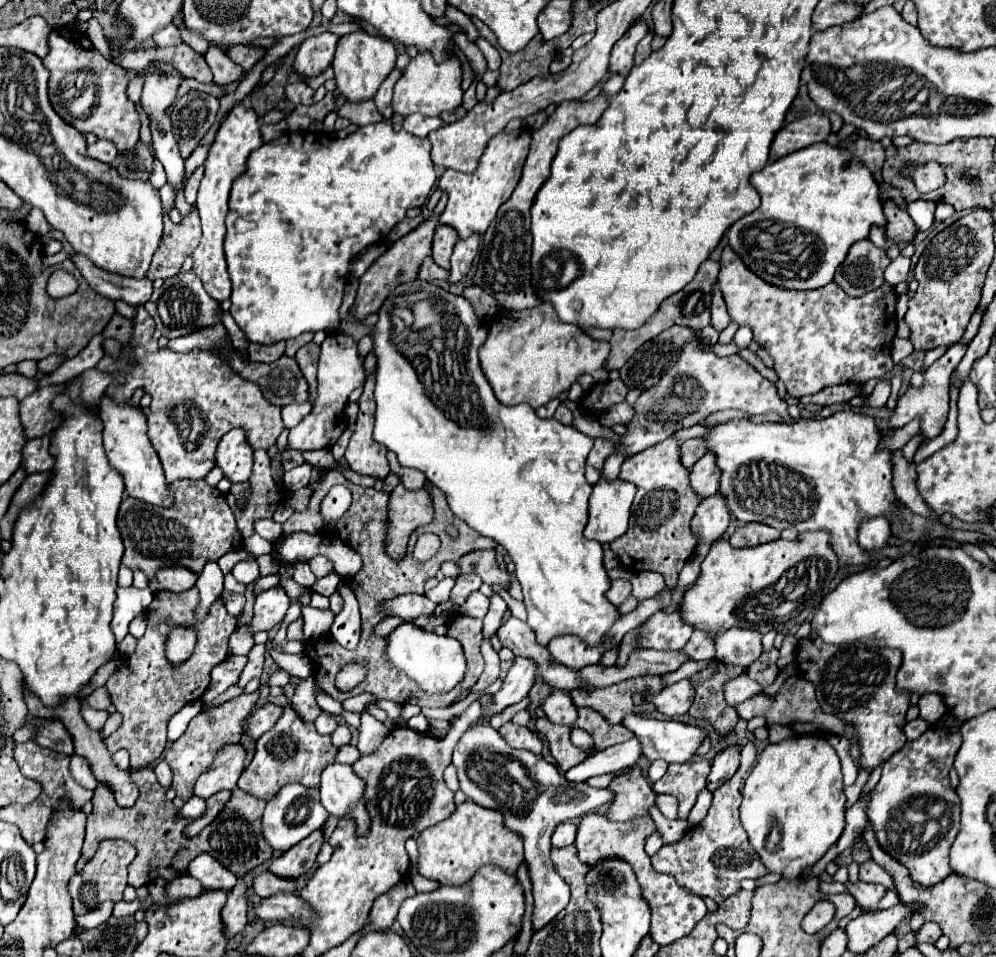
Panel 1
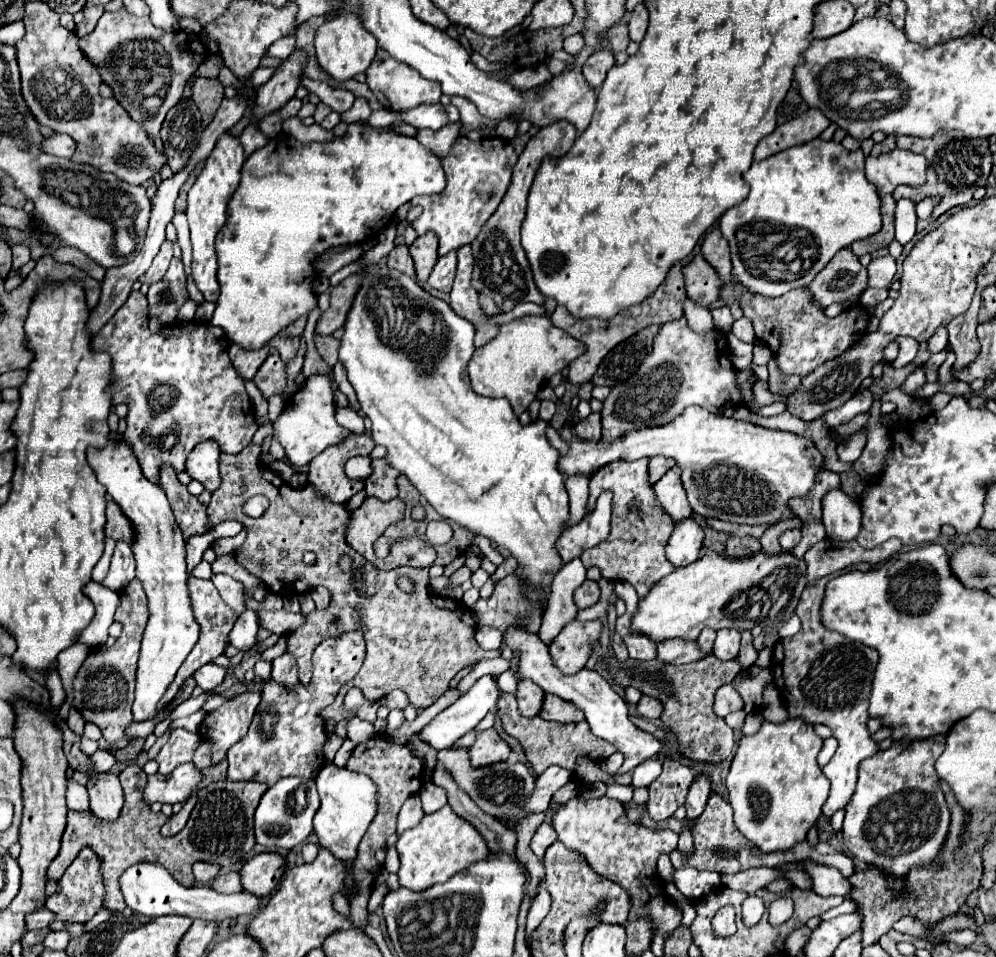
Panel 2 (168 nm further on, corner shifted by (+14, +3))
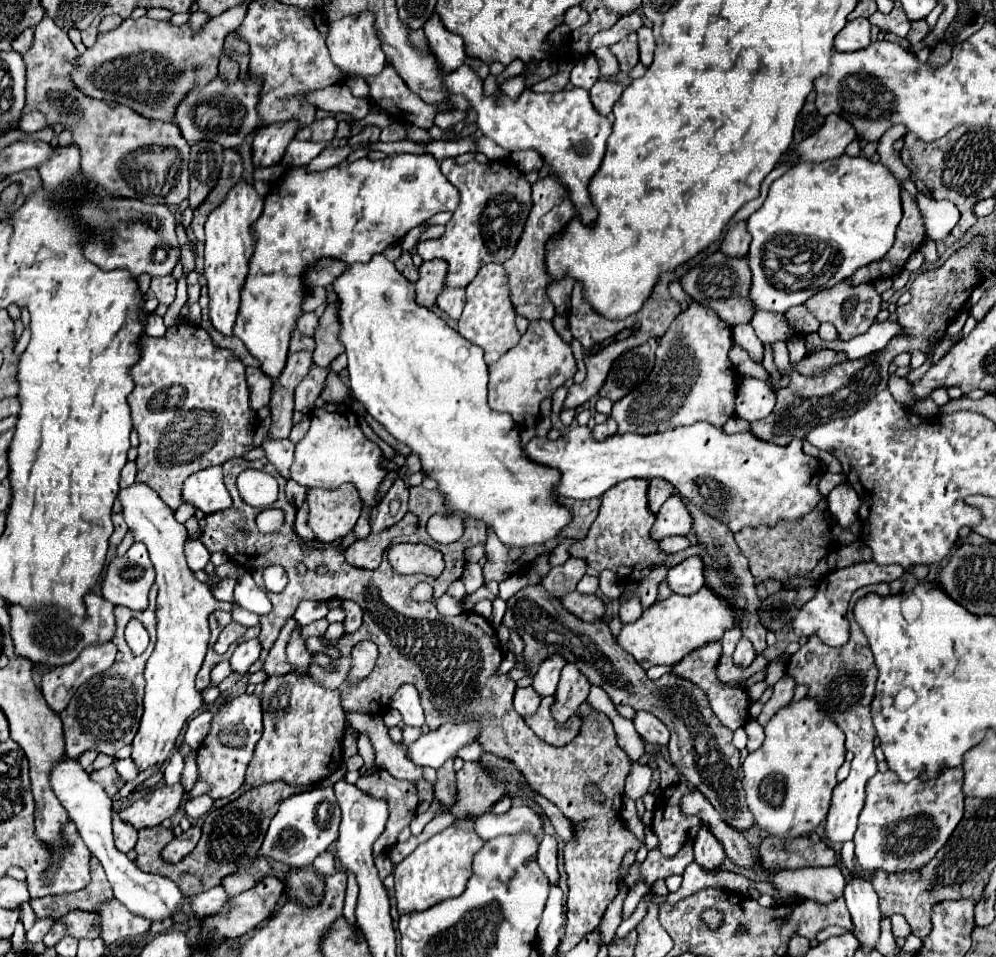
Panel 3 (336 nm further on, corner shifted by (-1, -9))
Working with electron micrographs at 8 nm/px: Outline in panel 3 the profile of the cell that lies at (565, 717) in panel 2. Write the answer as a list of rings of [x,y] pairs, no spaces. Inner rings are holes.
[[[547,696],[541,700],[541,706],[539,706],[539,712],[531,718],[527,718],[525,722],[533,728],[533,732],[545,740],[547,744],[553,744],[553,746],[563,746],[567,742],[571,742],[579,732],[581,732],[581,726],[583,726],[583,720],[579,716],[571,716],[567,722],[557,722],[553,718],[553,704],[555,704],[555,698],[553,696]]]

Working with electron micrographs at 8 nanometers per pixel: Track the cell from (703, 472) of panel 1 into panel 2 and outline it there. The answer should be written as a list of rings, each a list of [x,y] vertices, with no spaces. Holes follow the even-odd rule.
[[[672,468],[670,472],[666,472],[656,484],[654,484],[654,492],[656,492],[656,500],[660,502],[664,514],[668,514],[672,518],[672,522],[680,522],[686,520],[692,514],[692,508],[686,500],[686,492],[680,484],[680,468]]]

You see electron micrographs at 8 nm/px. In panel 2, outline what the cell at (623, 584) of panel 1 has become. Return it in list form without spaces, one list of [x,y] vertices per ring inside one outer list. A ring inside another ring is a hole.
[[[584,580],[584,584],[580,588],[576,588],[576,592],[574,592],[574,600],[576,600],[576,608],[578,610],[594,606],[600,600],[598,584],[592,582],[592,580]]]

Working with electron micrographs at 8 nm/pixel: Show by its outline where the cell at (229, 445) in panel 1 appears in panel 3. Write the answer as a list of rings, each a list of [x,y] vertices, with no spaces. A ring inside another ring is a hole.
[[[211,466],[191,474],[183,484],[183,500],[191,502],[205,514],[231,508],[233,500],[223,484],[223,468]]]

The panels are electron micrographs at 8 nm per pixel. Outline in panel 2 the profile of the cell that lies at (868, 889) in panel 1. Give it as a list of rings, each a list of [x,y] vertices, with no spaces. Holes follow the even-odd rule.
[[[804,860],[802,870],[810,876],[812,890],[820,896],[848,896],[852,890],[850,882],[836,868],[828,868],[824,864]]]

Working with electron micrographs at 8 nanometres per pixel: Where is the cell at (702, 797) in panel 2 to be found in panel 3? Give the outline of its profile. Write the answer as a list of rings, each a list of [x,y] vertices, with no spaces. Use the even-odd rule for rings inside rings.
[[[707,824],[699,828],[697,838],[693,842],[693,850],[695,850],[695,862],[699,862],[709,870],[717,870],[725,858],[721,842],[715,838],[715,834],[709,830]]]

